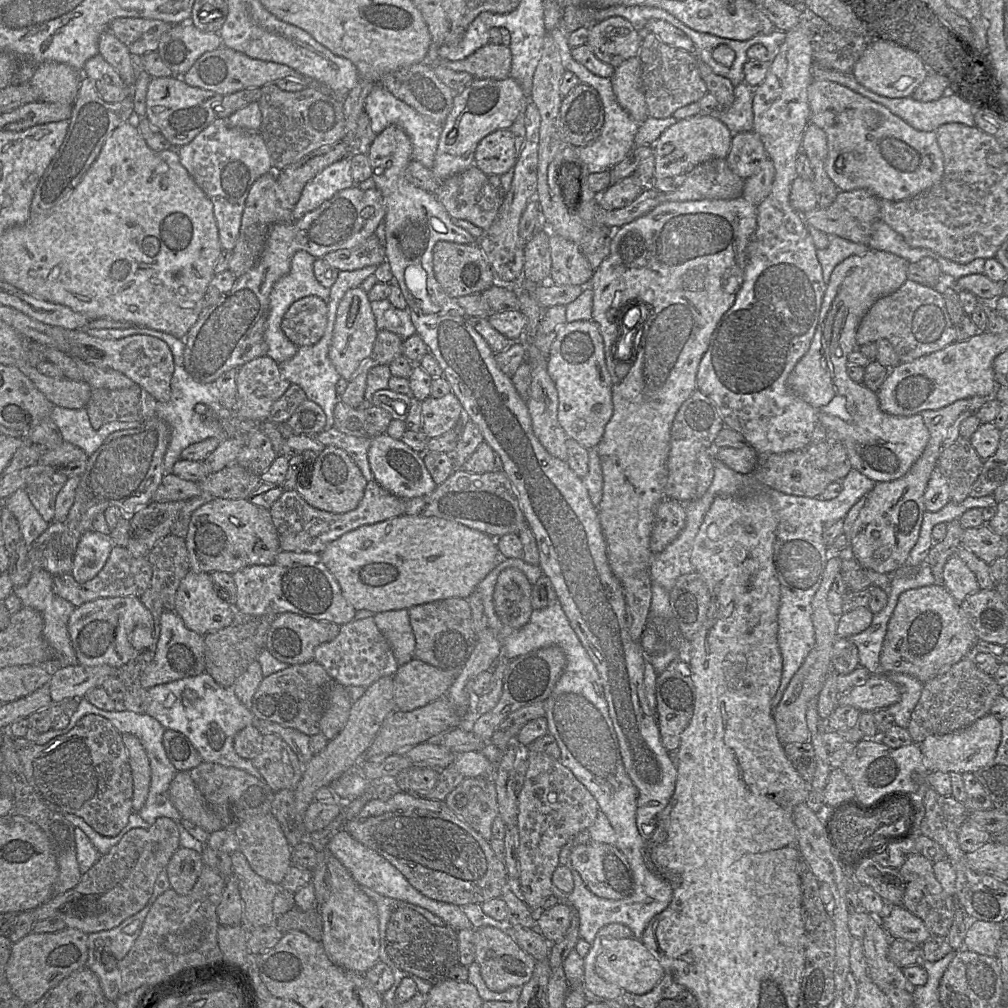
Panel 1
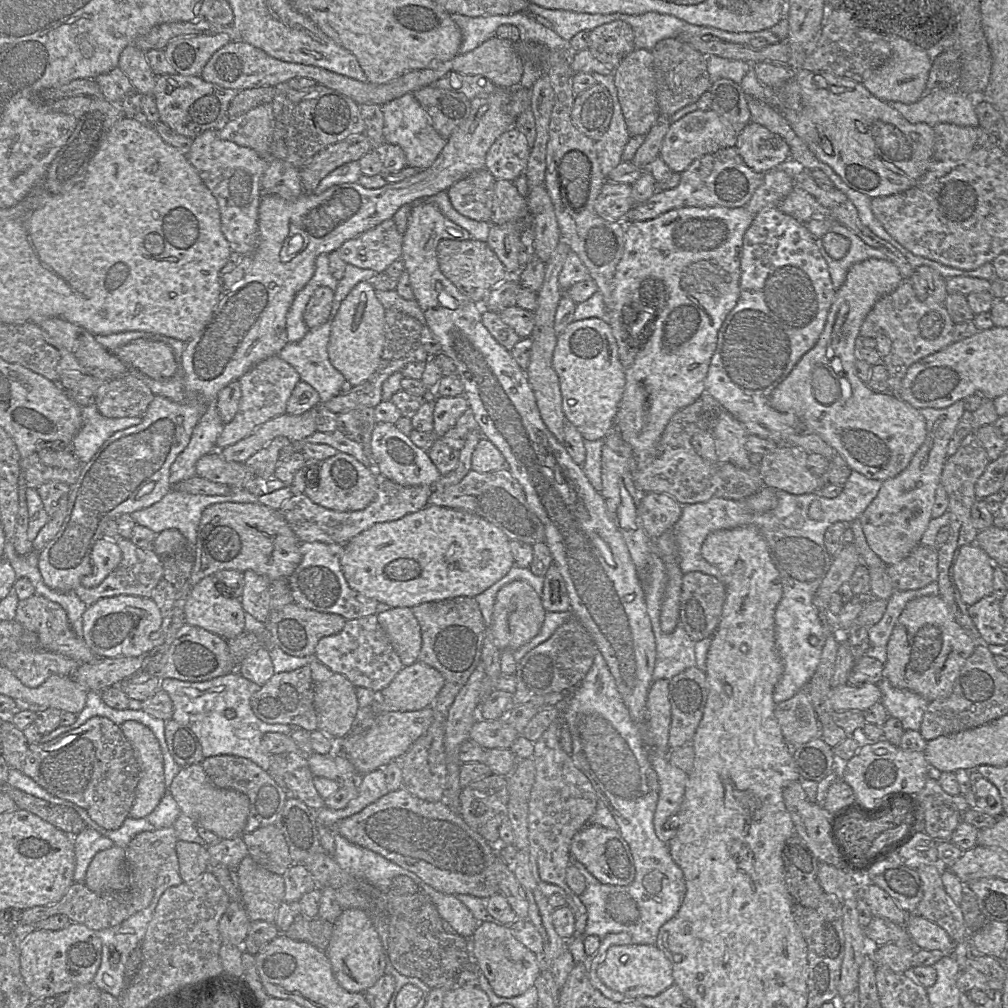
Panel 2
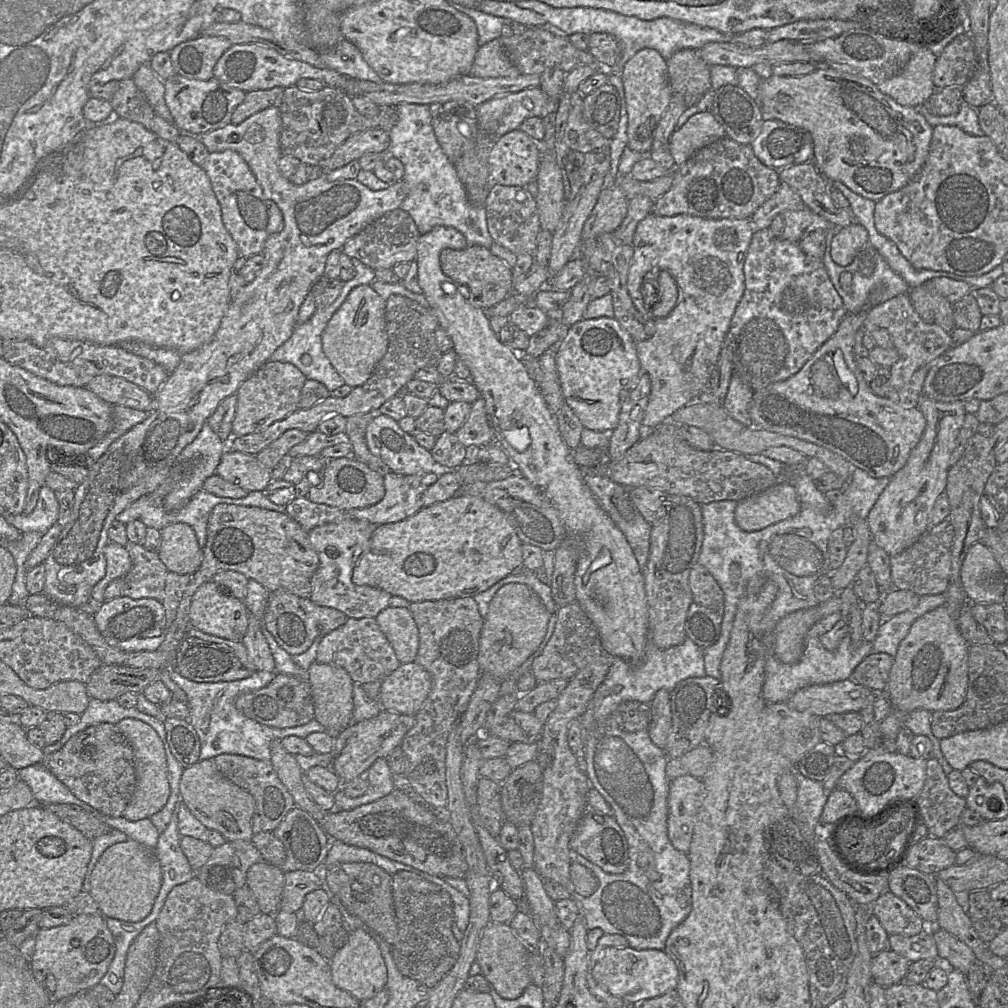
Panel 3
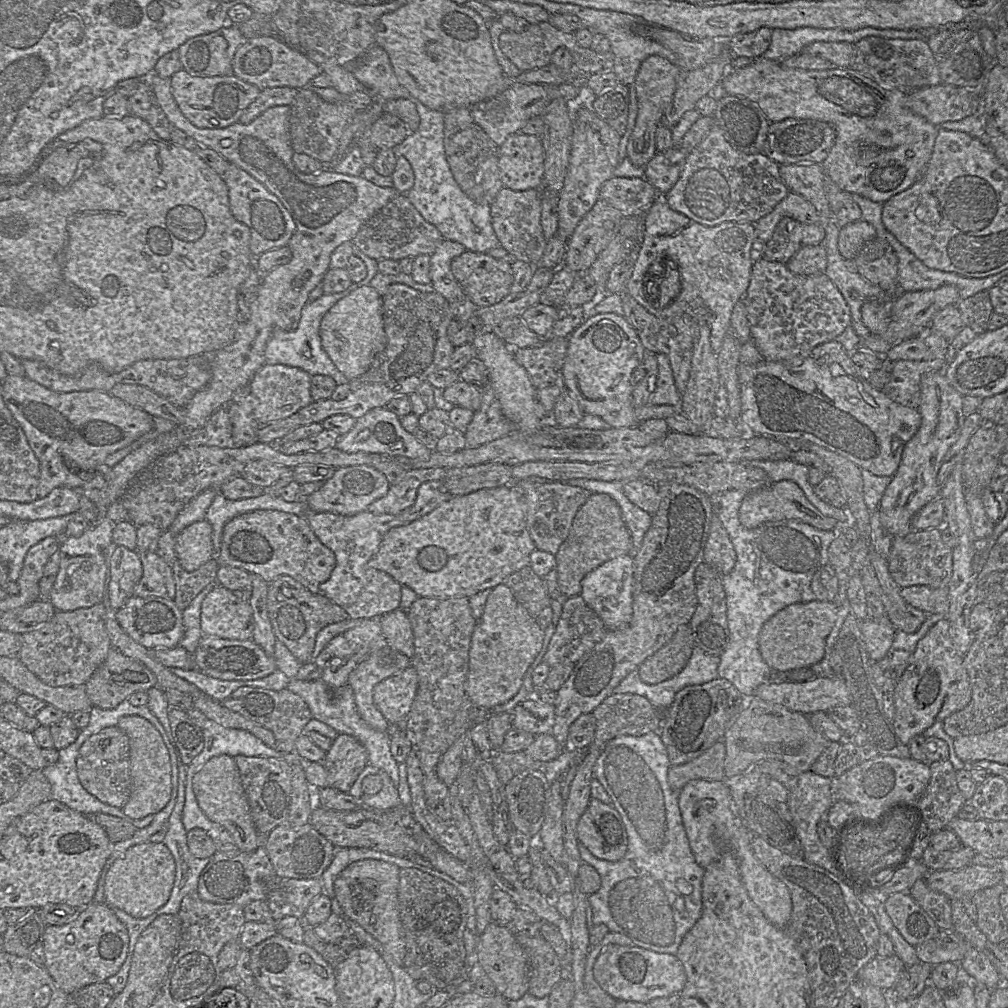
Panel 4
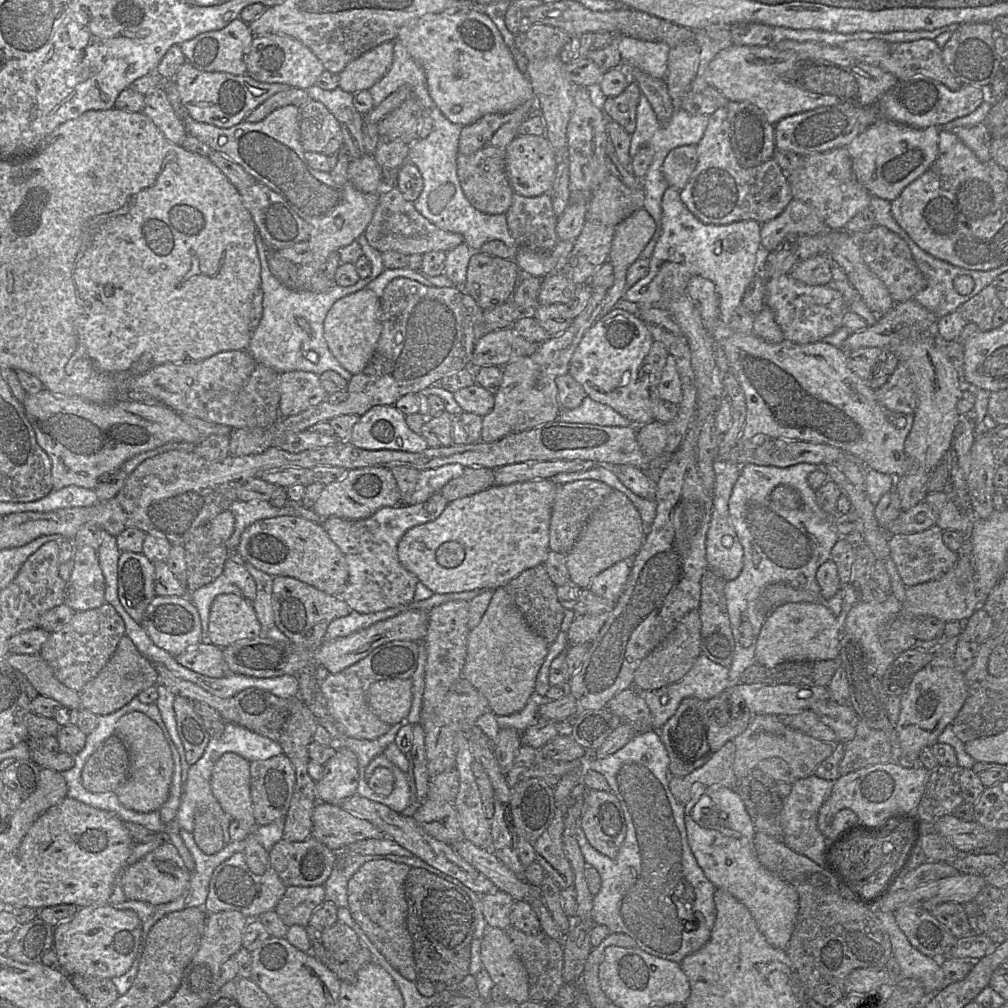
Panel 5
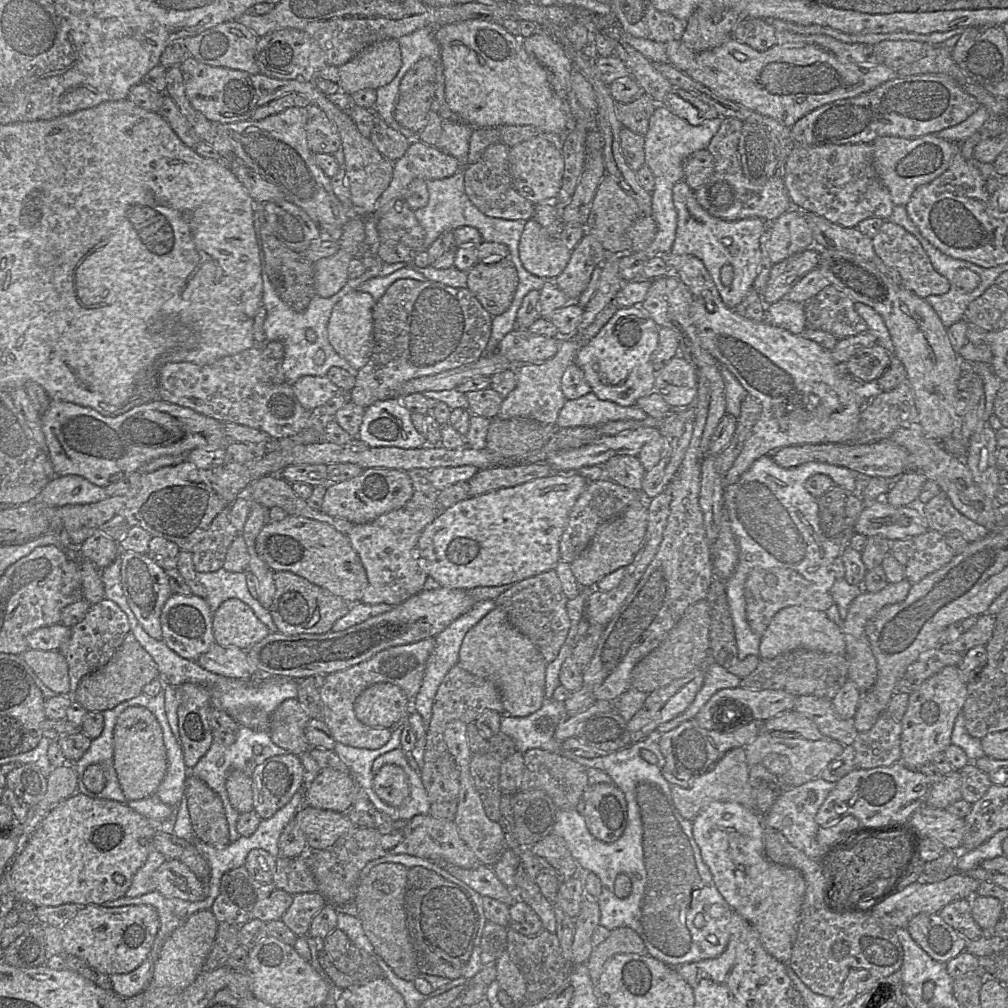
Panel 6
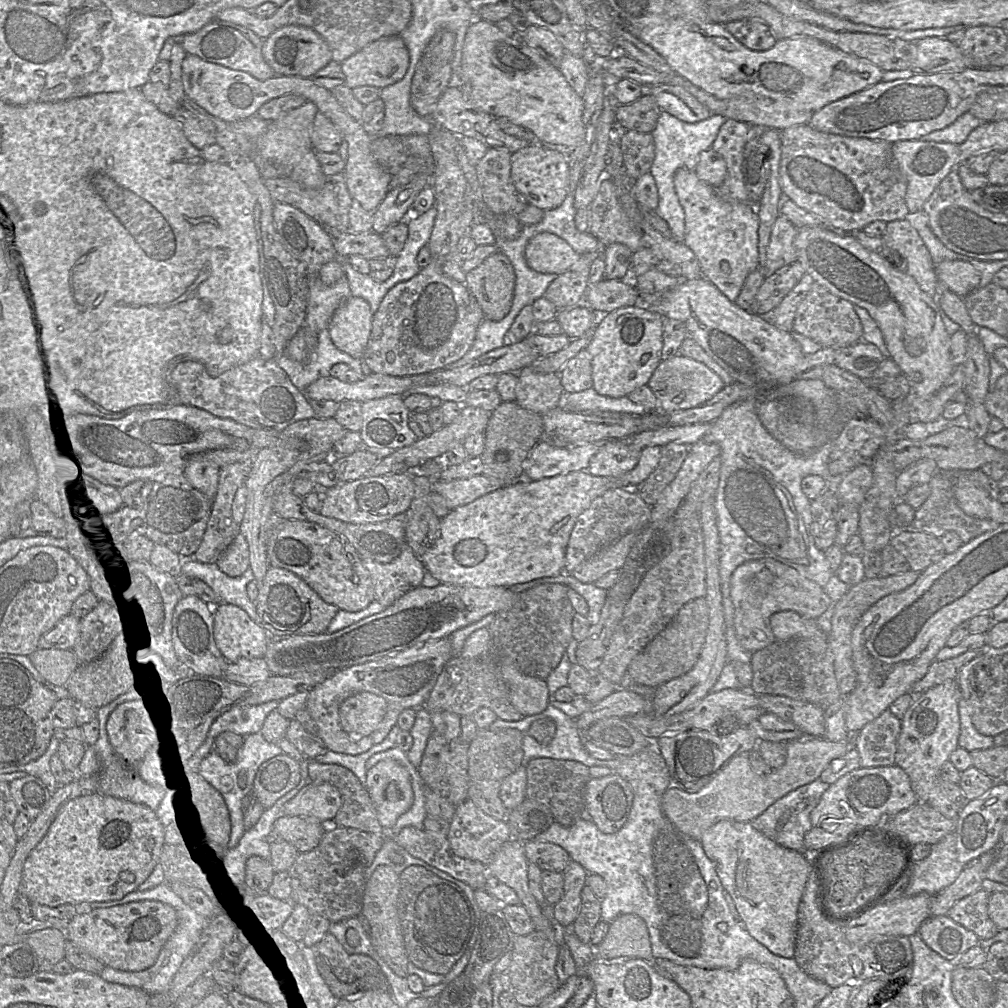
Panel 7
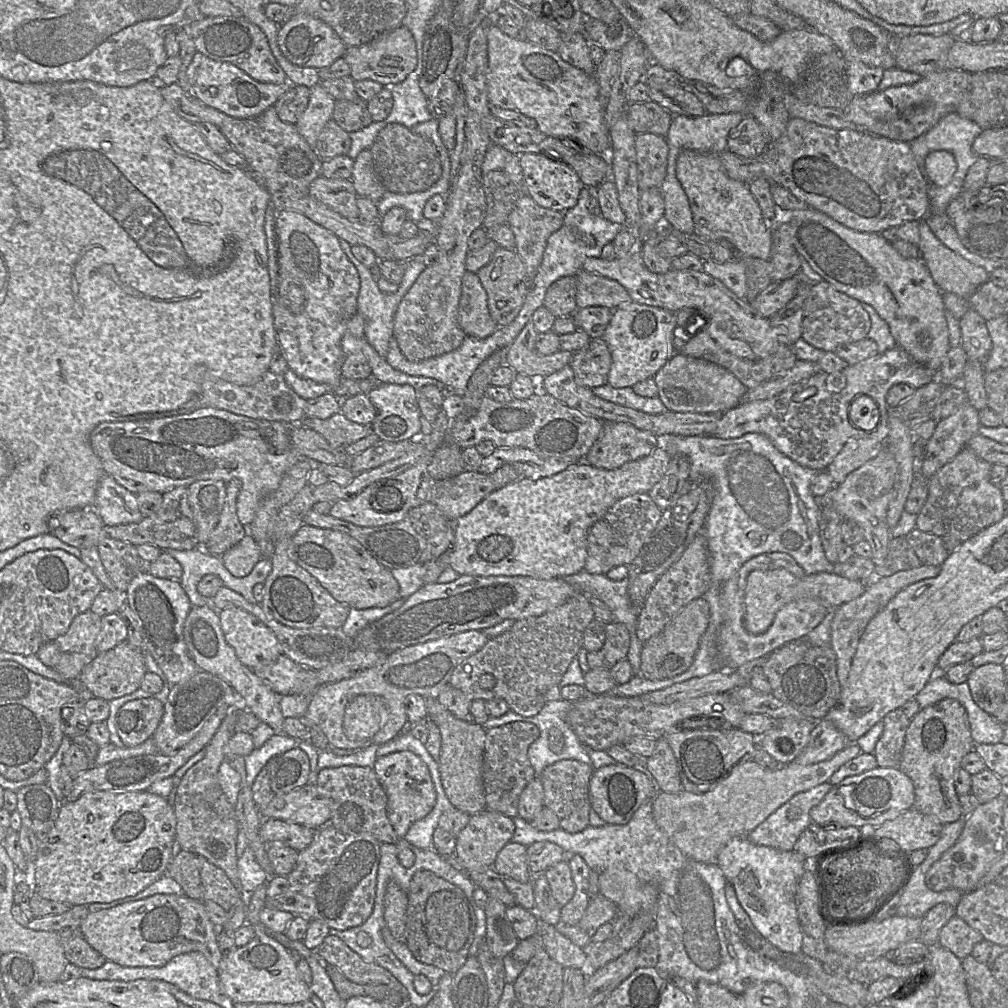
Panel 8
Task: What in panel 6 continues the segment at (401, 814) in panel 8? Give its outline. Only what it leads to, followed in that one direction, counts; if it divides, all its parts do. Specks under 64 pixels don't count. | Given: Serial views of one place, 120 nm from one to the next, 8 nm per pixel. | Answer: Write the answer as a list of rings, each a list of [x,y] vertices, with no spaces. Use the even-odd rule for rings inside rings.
[[[392,764],[383,765],[373,776],[373,790],[388,805],[398,807],[409,796],[409,784],[404,770]]]

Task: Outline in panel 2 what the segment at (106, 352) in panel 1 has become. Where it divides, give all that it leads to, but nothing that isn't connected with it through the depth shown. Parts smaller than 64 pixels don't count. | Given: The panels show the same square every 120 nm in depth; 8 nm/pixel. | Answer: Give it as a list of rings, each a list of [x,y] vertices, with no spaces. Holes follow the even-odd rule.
[[[136,339],[110,352],[128,367],[128,371],[129,369],[135,369],[157,381],[171,378],[177,370],[172,348],[161,341]]]

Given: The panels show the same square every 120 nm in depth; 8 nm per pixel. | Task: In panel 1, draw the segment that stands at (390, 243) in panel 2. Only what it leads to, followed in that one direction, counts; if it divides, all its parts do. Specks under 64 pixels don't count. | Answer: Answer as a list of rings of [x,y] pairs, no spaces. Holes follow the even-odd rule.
[[[373,234],[353,248],[330,252],[320,259],[339,271],[358,270],[371,265],[378,266],[386,261],[385,247]]]

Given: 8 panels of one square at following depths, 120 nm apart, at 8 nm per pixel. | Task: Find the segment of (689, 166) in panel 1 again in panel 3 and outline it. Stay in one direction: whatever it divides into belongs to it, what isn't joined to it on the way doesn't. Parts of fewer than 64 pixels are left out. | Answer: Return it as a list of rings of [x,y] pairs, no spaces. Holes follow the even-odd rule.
[[[698,112],[671,134],[667,144],[675,166],[680,167],[700,148],[725,136],[711,112]]]

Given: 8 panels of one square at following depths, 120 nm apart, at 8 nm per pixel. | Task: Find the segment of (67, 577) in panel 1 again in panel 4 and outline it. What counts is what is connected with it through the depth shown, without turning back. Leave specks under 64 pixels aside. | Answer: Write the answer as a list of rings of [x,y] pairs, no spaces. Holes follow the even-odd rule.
[[[137,551],[143,566],[141,580],[134,588],[133,596],[161,597],[173,600],[176,593],[172,566],[156,553]]]

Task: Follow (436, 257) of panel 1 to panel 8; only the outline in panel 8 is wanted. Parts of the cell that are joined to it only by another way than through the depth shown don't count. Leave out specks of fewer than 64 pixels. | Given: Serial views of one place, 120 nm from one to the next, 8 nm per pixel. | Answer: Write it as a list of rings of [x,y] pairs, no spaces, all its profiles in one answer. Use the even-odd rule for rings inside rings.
[[[498,247],[488,263],[480,268],[476,274],[479,277],[480,282],[487,294],[488,309],[493,321],[497,325],[497,328],[509,325],[514,321],[521,311],[528,293],[526,269],[521,257],[514,249]]]

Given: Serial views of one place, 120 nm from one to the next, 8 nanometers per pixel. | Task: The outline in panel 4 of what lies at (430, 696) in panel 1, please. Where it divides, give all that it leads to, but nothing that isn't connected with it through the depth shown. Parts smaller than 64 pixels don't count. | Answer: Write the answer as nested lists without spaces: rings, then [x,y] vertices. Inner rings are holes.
[[[412,665],[374,687],[374,704],[391,726],[402,726],[413,706],[417,688],[418,675]]]

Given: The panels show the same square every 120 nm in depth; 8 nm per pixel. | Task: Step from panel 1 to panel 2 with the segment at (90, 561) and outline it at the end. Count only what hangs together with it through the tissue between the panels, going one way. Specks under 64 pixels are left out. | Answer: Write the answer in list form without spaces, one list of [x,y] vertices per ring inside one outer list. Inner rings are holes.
[[[102,537],[93,546],[91,560],[93,572],[85,576],[81,585],[93,588],[101,582],[120,564],[122,552],[116,541]]]

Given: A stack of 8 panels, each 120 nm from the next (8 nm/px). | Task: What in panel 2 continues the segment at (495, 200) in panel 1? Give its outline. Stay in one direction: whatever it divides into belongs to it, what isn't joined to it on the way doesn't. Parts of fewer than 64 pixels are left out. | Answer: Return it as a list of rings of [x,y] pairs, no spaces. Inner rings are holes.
[[[483,168],[449,187],[446,191],[453,207],[463,216],[490,222],[493,214],[496,179]]]

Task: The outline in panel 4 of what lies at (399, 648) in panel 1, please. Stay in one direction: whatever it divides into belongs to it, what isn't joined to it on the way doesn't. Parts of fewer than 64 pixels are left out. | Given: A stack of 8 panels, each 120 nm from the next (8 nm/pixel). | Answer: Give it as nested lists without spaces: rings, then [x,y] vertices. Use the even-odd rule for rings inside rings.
[[[398,608],[382,615],[380,626],[388,645],[412,659],[415,652],[414,634],[407,611]]]

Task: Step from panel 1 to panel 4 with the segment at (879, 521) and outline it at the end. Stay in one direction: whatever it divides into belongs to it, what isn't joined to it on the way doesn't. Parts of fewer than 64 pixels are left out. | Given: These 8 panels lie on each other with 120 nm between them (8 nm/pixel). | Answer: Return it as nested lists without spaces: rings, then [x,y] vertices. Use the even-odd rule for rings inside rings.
[[[943,371],[923,375],[918,411],[921,425],[905,445],[900,465],[878,506],[882,525],[894,537],[903,537],[910,533],[913,516],[927,503],[939,498],[941,487],[936,482],[938,471],[945,455],[958,440],[966,419],[963,396],[950,384]]]

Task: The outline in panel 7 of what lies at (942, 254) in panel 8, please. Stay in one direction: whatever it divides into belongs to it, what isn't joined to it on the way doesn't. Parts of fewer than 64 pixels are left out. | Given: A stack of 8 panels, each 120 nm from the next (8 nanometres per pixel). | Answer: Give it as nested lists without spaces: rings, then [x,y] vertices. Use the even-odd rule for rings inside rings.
[[[945,260],[935,265],[939,282],[962,298],[979,287],[981,274],[971,264],[958,260]]]

